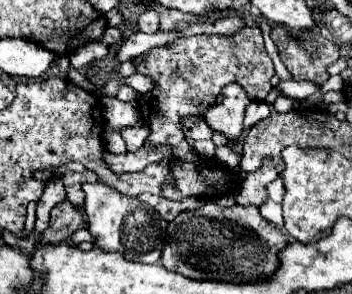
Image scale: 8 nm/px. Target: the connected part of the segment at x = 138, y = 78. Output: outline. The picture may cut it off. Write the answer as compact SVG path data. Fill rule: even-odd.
M135 73L135 75L127 77L127 79L125 79L125 83L127 83L129 87L133 87L133 89L135 89L137 93L141 93L141 95L145 95L145 93L153 91L153 87L155 87L153 79L149 79L149 77L141 75L141 73Z

